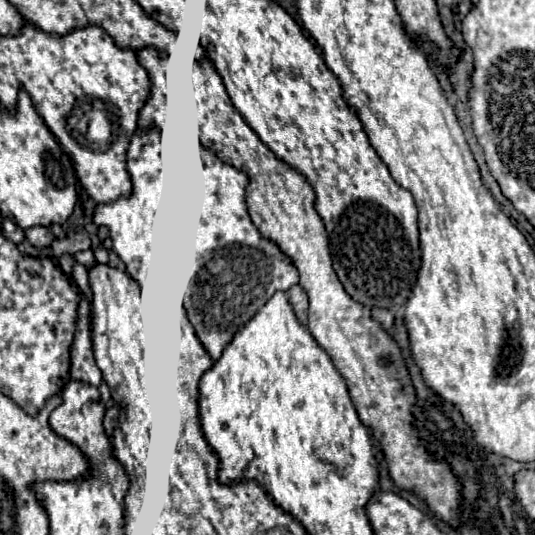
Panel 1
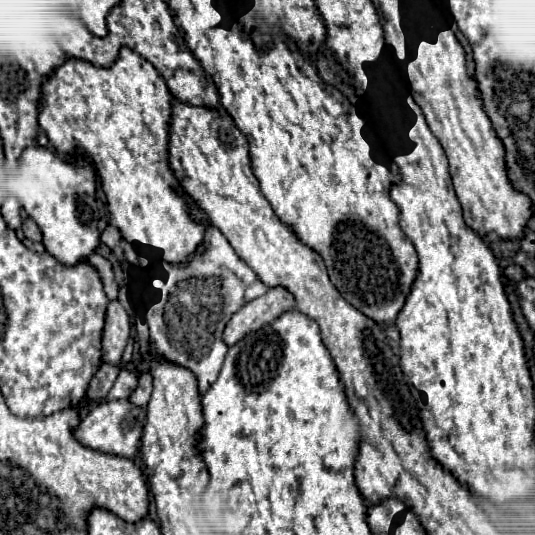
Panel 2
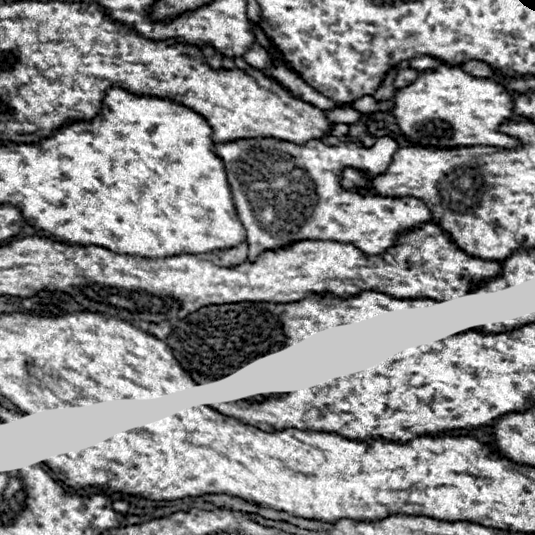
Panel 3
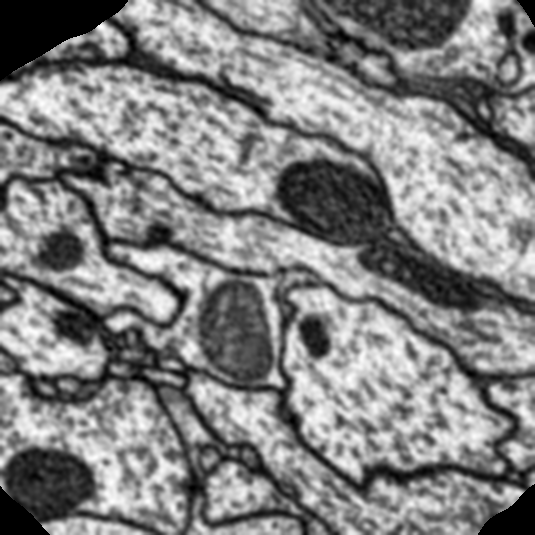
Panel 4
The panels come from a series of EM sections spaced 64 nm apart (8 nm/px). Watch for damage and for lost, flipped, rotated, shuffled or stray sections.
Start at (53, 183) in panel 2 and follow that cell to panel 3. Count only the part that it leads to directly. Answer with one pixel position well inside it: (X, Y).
(445, 107)

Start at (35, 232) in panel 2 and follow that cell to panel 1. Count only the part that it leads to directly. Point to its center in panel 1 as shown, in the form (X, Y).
(40, 236)

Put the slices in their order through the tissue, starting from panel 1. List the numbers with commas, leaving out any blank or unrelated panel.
1, 3, 4, 2

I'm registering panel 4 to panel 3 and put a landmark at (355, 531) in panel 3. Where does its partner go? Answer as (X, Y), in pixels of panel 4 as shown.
(273, 21)

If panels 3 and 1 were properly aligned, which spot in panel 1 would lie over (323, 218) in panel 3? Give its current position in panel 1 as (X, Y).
(232, 237)

